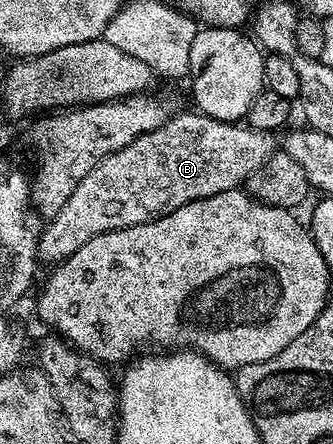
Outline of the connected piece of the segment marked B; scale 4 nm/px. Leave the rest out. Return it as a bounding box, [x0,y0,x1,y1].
[36,114,279,265]

